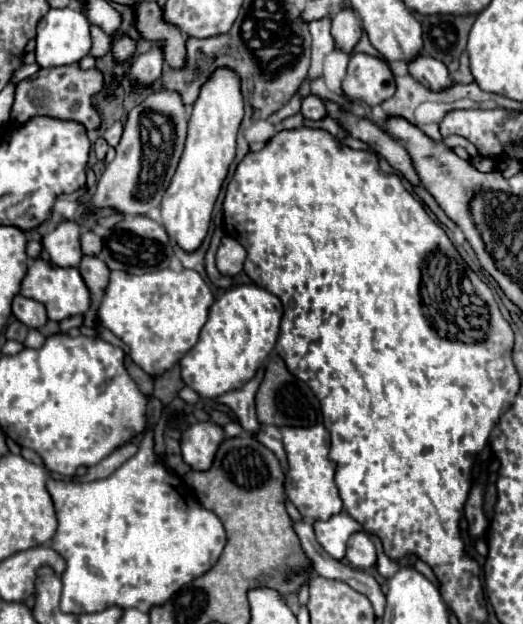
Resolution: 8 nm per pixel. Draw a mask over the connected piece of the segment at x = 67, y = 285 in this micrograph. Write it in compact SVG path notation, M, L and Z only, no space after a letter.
M31 259L29 261L29 271L21 283L21 295L35 299L39 303L45 305L47 309L47 317L51 321L63 321L67 317L75 317L75 315L83 315L89 309L89 289L85 287L79 269L75 267L57 267L53 263L45 263L43 259Z

